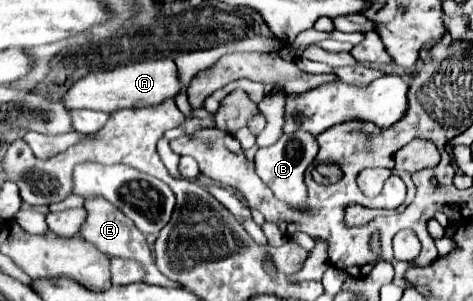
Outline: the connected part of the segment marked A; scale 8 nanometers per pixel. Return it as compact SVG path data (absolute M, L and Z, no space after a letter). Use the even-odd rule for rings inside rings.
M159 58L159 60L133 62L127 66L103 70L103 72L91 72L71 86L71 90L63 96L63 104L71 110L89 108L89 110L113 114L123 108L143 108L143 106L159 104L167 98L175 98L181 90L183 86L179 82L177 64L171 58Z

